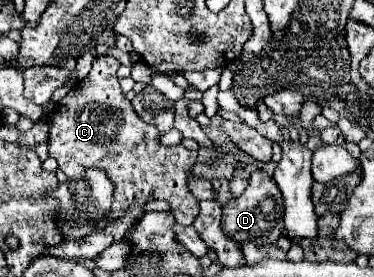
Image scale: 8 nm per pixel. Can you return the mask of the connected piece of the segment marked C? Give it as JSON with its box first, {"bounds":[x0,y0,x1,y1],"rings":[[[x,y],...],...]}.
{"bounds":[48,55,200,229],"rings":[[[112,55],[96,57],[92,71],[66,93],[66,97],[60,101],[60,109],[50,117],[48,155],[56,159],[58,169],[64,171],[70,179],[84,179],[86,169],[102,169],[102,171],[106,171],[108,179],[114,183],[114,201],[112,201],[110,213],[108,213],[108,217],[94,221],[96,229],[104,229],[112,221],[120,219],[128,211],[130,205],[144,203],[150,199],[168,201],[170,209],[176,217],[176,223],[178,225],[192,225],[196,215],[200,213],[200,207],[198,207],[196,197],[186,187],[186,179],[188,179],[188,171],[196,163],[198,153],[188,151],[182,145],[174,145],[174,147],[162,147],[160,145],[160,141],[158,141],[160,135],[156,133],[156,129],[152,129],[152,125],[144,123],[136,115],[136,111],[132,109],[124,91],[120,89],[120,83],[116,77],[118,67],[120,67],[120,61],[114,59]]]}

